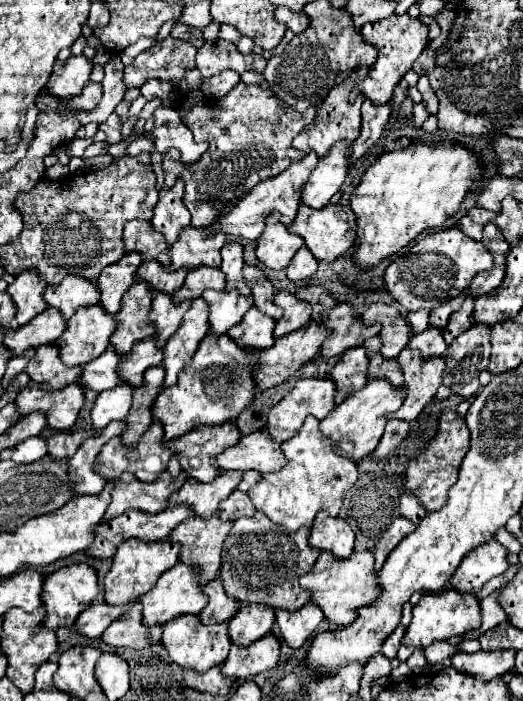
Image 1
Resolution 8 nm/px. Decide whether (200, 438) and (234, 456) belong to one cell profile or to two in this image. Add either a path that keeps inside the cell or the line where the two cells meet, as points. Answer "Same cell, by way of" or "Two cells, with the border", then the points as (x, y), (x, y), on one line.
Two cells, with the border (221, 471), (212, 464), (213, 459), (218, 457), (219, 453), (223, 453), (225, 449), (236, 445), (236, 442), (239, 442), (242, 436)

